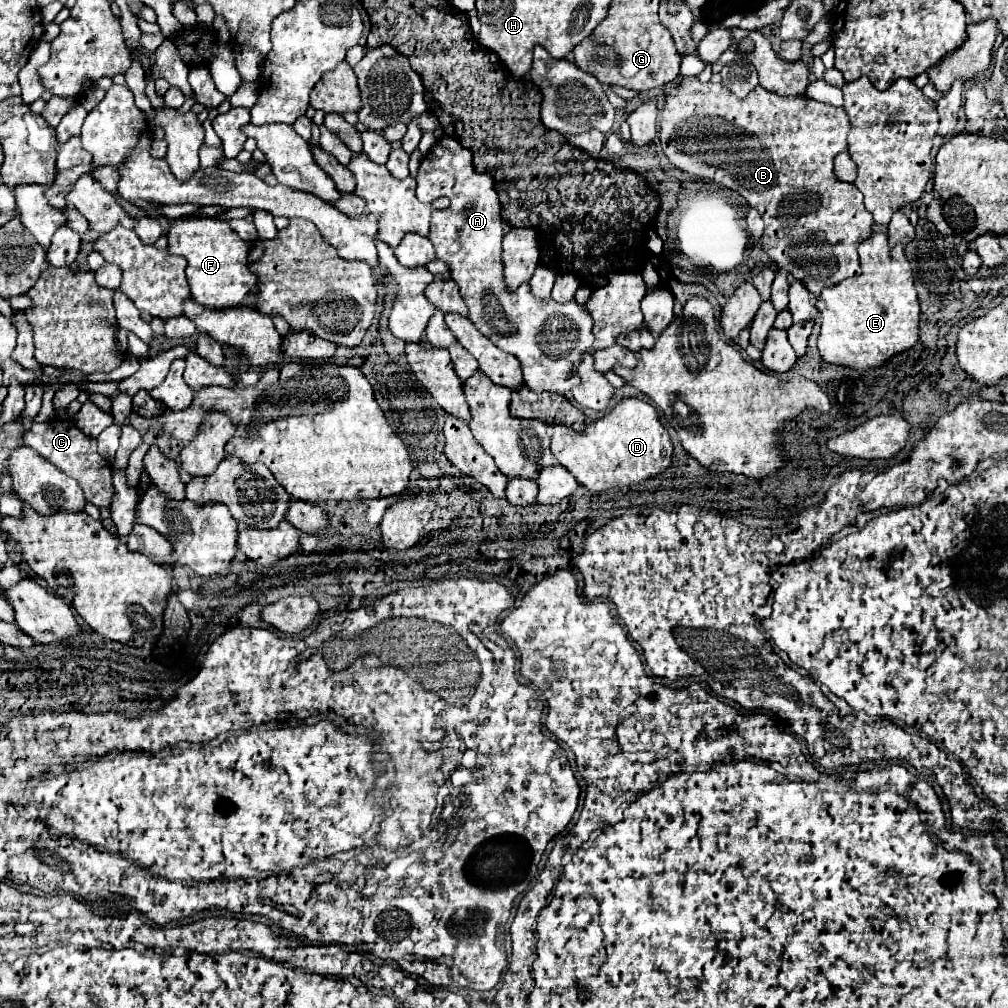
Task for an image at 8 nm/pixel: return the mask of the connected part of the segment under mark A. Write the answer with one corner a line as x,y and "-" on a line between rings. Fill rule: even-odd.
440,137
438,143
424,155
418,169
416,197
432,201
448,197
450,207
432,213
428,239
436,249
436,259
444,261
450,277
460,287
460,295
468,307
468,319
484,333
496,347
518,357
524,373
524,383
540,391
570,393
578,383
576,365
580,355
594,343
592,317
576,301
556,303
538,301
530,293
530,285
520,285
516,291
502,285
502,235
504,221
500,215
500,201
494,191
494,179
486,173
476,173
472,153
452,137

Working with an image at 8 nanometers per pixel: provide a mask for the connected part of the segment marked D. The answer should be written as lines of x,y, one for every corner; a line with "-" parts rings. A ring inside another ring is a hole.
626,397
620,403
616,403
612,409
604,413
604,417
592,421
586,425
584,431
574,431
566,425
552,425
552,443
550,443
552,455
560,465
564,465
580,485
588,487
590,491
606,491
610,487
626,487
640,483
648,477
656,477
662,473
672,459
672,443
668,437
666,427
660,423
656,409
636,397

